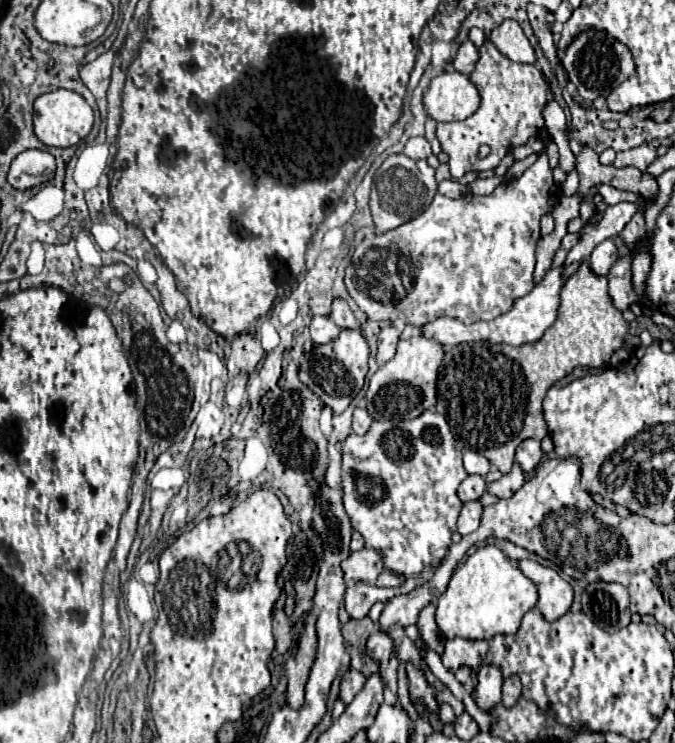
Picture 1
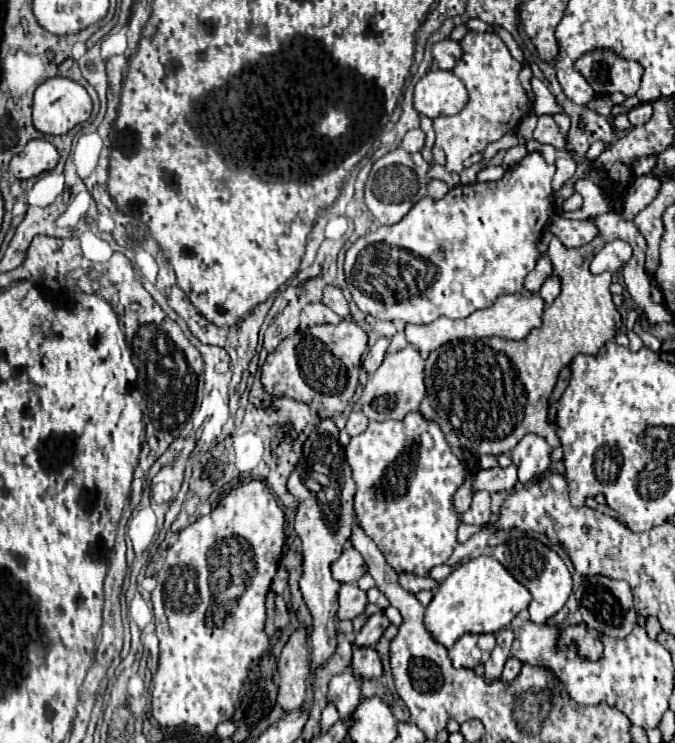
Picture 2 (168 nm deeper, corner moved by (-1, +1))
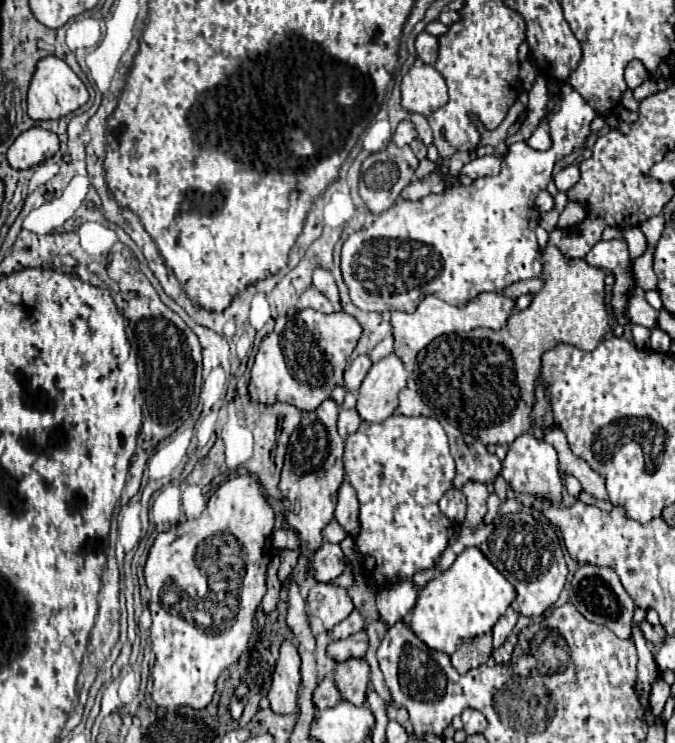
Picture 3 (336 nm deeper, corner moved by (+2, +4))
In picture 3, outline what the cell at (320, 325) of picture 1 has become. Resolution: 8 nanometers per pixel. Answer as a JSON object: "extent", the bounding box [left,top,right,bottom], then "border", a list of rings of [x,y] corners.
{"extent":[298,286,334,314],"border":[[[310,286],[310,288],[306,288],[306,290],[302,292],[302,296],[300,296],[300,300],[298,300],[298,308],[312,308],[312,310],[326,312],[326,314],[334,312],[330,300],[328,300],[320,290],[316,290],[314,286]]]}

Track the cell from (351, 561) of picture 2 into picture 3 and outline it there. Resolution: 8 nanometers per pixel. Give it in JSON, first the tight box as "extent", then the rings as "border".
{"extent":[310,542,344,582],"border":[[[324,542],[310,560],[310,574],[316,582],[332,582],[344,572],[344,554],[338,544]]]}

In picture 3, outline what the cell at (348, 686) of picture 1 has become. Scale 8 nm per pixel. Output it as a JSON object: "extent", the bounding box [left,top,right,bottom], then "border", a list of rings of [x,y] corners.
{"extent":[312,674,342,710],"border":[[[332,674],[326,676],[326,678],[316,686],[316,690],[314,690],[314,694],[312,694],[312,702],[314,702],[314,706],[320,708],[320,710],[324,710],[326,706],[336,706],[340,700],[342,700],[342,698],[340,698],[340,694],[338,694],[338,688],[334,686],[334,676],[332,676]]]}

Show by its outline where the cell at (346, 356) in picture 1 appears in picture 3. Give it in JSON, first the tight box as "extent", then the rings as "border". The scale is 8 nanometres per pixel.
{"extent":[248,308,362,410],"border":[[[312,308],[298,310],[294,316],[278,316],[276,326],[264,336],[250,368],[248,392],[254,402],[286,402],[298,410],[316,410],[330,398],[334,386],[342,386],[346,360],[362,334],[358,320],[346,312],[322,314]]]}

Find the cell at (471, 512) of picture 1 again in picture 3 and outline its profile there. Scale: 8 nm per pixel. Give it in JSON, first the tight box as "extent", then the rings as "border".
{"extent":[462,482,488,526],"border":[[[468,482],[462,486],[462,492],[468,500],[468,512],[466,512],[466,524],[478,526],[482,524],[486,516],[486,500],[488,500],[488,490],[486,484],[482,482]]]}

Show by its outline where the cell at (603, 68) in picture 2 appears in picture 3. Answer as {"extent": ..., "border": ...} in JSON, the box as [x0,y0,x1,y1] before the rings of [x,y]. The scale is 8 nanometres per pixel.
{"extent":[626,60,648,90],"border":[[[632,60],[630,64],[628,64],[628,68],[626,68],[626,84],[628,84],[628,88],[630,90],[634,90],[634,88],[638,88],[644,80],[648,80],[648,70],[646,70],[646,66],[640,62],[640,60]]]}

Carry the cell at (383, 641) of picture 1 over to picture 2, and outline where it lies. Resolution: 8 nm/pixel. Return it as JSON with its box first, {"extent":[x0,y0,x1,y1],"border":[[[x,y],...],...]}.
{"extent":[351,647,383,679],"border":[[[355,647],[353,649],[353,661],[351,661],[353,673],[361,677],[375,677],[379,679],[383,675],[383,663],[379,653],[373,647]]]}

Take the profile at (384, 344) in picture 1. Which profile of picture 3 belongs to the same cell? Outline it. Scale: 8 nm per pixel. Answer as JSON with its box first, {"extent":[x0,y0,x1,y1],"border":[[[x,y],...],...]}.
{"extent":[344,354,372,390],"border":[[[362,354],[358,358],[354,358],[346,372],[344,372],[344,388],[346,390],[358,390],[358,386],[362,384],[362,378],[366,376],[366,370],[372,366],[370,362],[370,356],[368,354]]]}

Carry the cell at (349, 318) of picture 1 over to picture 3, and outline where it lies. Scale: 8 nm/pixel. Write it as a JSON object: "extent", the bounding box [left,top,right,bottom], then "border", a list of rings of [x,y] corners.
{"extent":[312,268,340,310],"border":[[[316,268],[312,274],[312,284],[334,304],[336,310],[340,310],[340,298],[338,298],[338,288],[334,282],[334,276],[330,274],[330,270],[324,268]]]}

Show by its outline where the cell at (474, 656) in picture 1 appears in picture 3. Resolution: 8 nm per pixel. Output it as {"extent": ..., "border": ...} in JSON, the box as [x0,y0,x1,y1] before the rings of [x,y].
{"extent":[452,632,492,674],"border":[[[492,632],[474,638],[472,642],[464,642],[454,654],[452,664],[460,674],[466,674],[468,670],[484,664],[492,654]]]}

